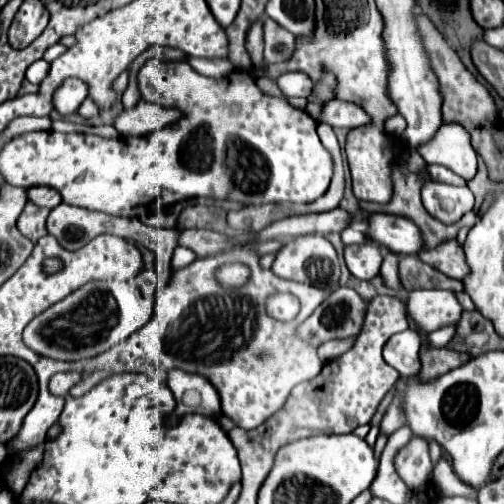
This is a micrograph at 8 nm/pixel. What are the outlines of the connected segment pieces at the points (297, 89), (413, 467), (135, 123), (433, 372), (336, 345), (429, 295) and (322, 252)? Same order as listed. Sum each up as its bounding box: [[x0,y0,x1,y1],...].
[[277,73,313,97],[395,437,431,489],[113,101,181,137],[419,347,471,381],[317,341,351,361],[407,289,463,333],[271,235,339,289]]

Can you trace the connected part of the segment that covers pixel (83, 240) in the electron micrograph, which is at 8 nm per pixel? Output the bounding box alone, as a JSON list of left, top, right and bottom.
[47,205,133,249]

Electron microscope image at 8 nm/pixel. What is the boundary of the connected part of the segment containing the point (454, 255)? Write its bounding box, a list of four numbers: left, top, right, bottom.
[419,239,469,279]

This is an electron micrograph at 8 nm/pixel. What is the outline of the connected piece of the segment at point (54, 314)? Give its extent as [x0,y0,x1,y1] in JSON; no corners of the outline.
[23,281,153,361]

